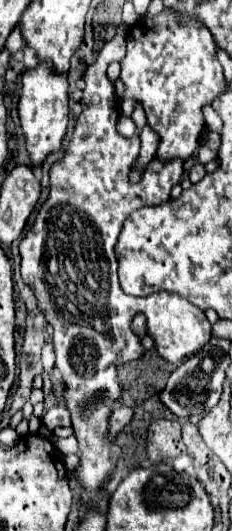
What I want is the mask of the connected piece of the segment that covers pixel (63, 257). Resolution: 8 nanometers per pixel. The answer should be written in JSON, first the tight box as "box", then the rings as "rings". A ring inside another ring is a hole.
{"box":[20,34,210,514],"rings":[[[116,34],[112,40],[104,44],[98,54],[98,60],[86,70],[84,80],[84,96],[82,96],[82,114],[78,116],[74,136],[66,148],[62,160],[56,160],[50,168],[50,194],[46,202],[40,206],[34,226],[26,232],[20,242],[20,256],[22,256],[22,280],[34,290],[38,308],[44,312],[46,320],[54,326],[52,342],[56,352],[56,368],[62,372],[64,392],[62,398],[72,418],[72,430],[80,446],[80,466],[76,468],[76,482],[80,486],[80,504],[88,510],[96,510],[100,514],[106,512],[108,506],[108,492],[104,490],[104,482],[116,468],[118,458],[122,456],[122,448],[108,438],[110,432],[110,414],[112,404],[120,400],[122,386],[118,382],[118,366],[128,364],[132,360],[140,360],[144,356],[144,348],[140,344],[138,334],[132,332],[132,319],[138,313],[146,314],[148,318],[148,334],[154,338],[160,356],[168,362],[182,362],[182,358],[196,354],[204,344],[210,340],[210,322],[200,308],[190,304],[178,294],[156,292],[150,296],[135,297],[124,294],[118,284],[118,262],[114,258],[114,244],[116,236],[122,230],[124,220],[142,206],[158,206],[168,202],[170,190],[182,178],[182,164],[180,160],[172,160],[172,164],[160,164],[160,160],[152,160],[142,176],[140,184],[128,182],[128,170],[138,156],[140,140],[124,138],[116,130],[116,120],[120,116],[118,100],[114,94],[114,84],[106,76],[106,68],[110,62],[122,60],[126,54],[126,38]]]}

